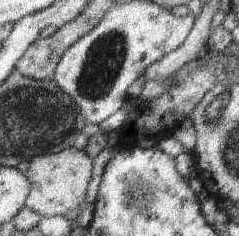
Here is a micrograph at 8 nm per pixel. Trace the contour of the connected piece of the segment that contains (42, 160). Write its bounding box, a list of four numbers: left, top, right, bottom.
[26,146,93,217]

